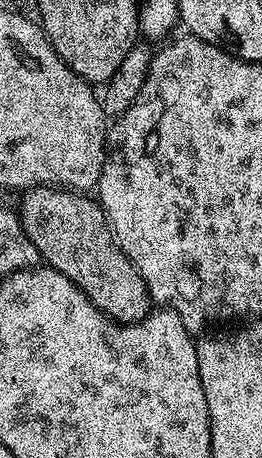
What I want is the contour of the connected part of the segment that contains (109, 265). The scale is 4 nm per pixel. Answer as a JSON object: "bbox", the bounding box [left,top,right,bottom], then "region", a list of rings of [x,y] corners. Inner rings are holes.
{"bbox":[16,185,152,323],"region":[[[57,185],[31,187],[21,192],[22,204],[16,210],[24,225],[24,233],[36,245],[39,256],[68,281],[72,281],[100,309],[118,323],[139,323],[152,310],[152,300],[144,277],[128,261],[114,240],[110,222],[97,198]]]}

